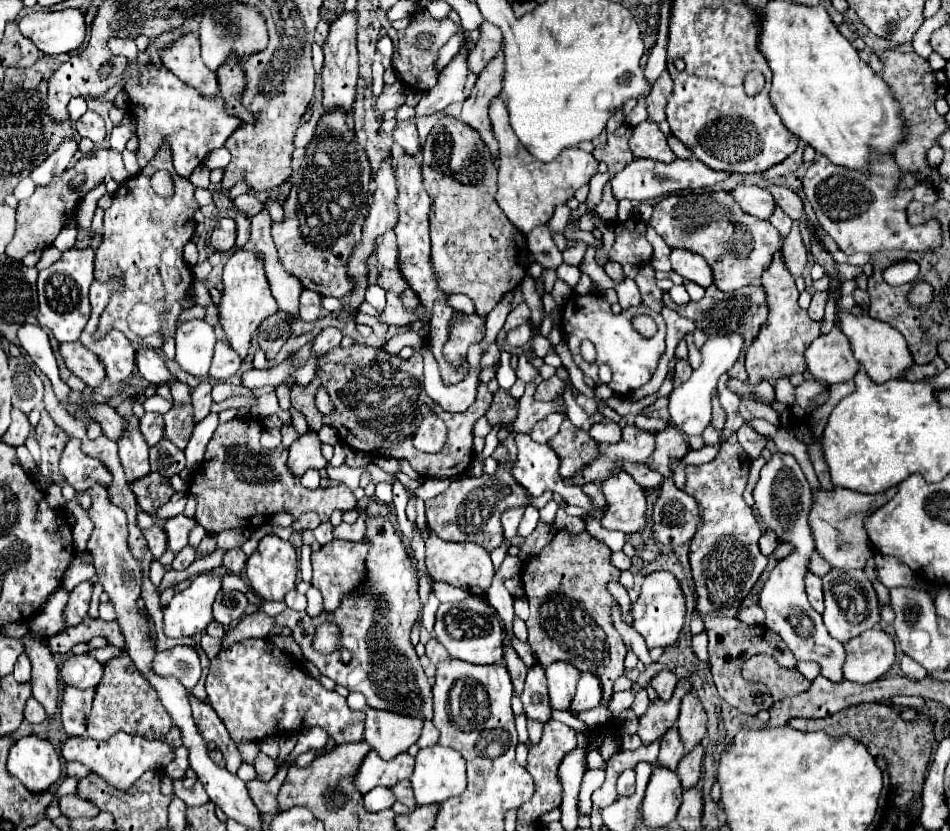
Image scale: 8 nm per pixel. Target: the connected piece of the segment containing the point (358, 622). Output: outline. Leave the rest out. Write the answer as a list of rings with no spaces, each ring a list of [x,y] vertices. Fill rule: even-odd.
[[[370,518],[366,522],[364,542],[370,546],[366,556],[364,584],[344,594],[336,610],[322,610],[314,618],[306,612],[294,612],[286,608],[274,618],[275,626],[269,634],[280,635],[284,627],[290,628],[292,638],[302,648],[306,660],[310,660],[324,676],[332,678],[336,684],[348,688],[350,692],[362,692],[370,708],[432,720],[432,686],[428,684],[418,654],[410,642],[410,628],[420,616],[416,568],[412,566],[406,544],[388,518]],[[324,620],[332,620],[342,628],[342,646],[350,650],[350,662],[342,662],[336,652],[324,656],[312,648],[314,630]],[[370,674],[376,674],[376,678],[370,678]]]

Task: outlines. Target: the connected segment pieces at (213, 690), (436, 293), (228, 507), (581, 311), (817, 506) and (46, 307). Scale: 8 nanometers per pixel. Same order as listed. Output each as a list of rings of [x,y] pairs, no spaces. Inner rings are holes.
[[[264,638],[242,640],[220,652],[218,658],[220,660],[210,662],[206,692],[212,708],[230,730],[234,742],[240,742],[242,738],[258,742],[266,736],[300,732],[314,726],[324,728],[336,744],[362,740],[366,712],[350,710],[344,696],[326,690],[272,642]]]
[[[402,154],[396,160],[396,182],[398,182],[398,196],[396,196],[396,206],[398,206],[398,222],[394,226],[394,232],[398,236],[398,266],[402,276],[406,278],[406,282],[410,284],[410,288],[418,294],[420,302],[432,312],[432,320],[430,320],[430,352],[434,354],[438,366],[440,366],[440,374],[442,374],[442,382],[444,384],[456,384],[458,374],[450,374],[450,368],[446,366],[446,360],[442,358],[442,346],[446,342],[446,334],[450,330],[450,318],[454,314],[458,314],[456,310],[452,310],[448,306],[448,296],[442,290],[438,290],[436,282],[434,282],[434,274],[430,270],[430,234],[428,234],[428,212],[430,212],[430,196],[426,194],[424,186],[422,186],[422,174],[420,174],[420,162],[418,158],[412,158],[410,154]]]
[[[254,416],[234,418],[226,424],[220,424],[218,430],[214,432],[212,440],[208,442],[204,462],[192,474],[192,482],[190,482],[190,490],[188,490],[196,496],[196,516],[194,518],[208,530],[208,534],[218,534],[222,530],[252,528],[252,526],[258,528],[260,524],[268,522],[268,516],[274,516],[282,510],[290,512],[296,520],[306,512],[318,512],[322,522],[326,522],[334,510],[354,510],[356,508],[358,500],[354,498],[352,490],[348,490],[348,486],[344,486],[344,484],[330,486],[330,488],[316,488],[316,490],[304,488],[300,484],[300,478],[288,468],[288,448],[282,444],[272,450],[264,448],[260,444],[262,430],[264,430],[264,424],[260,418],[254,418]]]
[[[572,294],[564,306],[562,306],[562,334],[564,334],[564,342],[570,348],[572,360],[574,364],[590,378],[594,378],[596,384],[602,384],[598,378],[598,366],[606,364],[612,370],[612,380],[610,380],[610,388],[614,390],[614,394],[618,396],[628,396],[634,390],[638,390],[640,386],[644,386],[646,382],[650,382],[652,374],[656,372],[658,360],[666,350],[664,344],[664,336],[666,336],[666,324],[662,320],[662,316],[654,310],[650,310],[648,306],[640,304],[636,308],[628,308],[622,310],[620,314],[614,314],[610,310],[610,304],[606,302],[606,298],[602,294]],[[636,314],[650,314],[656,324],[658,324],[658,332],[652,338],[642,338],[638,332],[632,330],[632,316]],[[582,340],[590,340],[596,346],[598,358],[594,364],[586,364],[580,356],[580,342]]]
[[[822,486],[812,492],[812,510],[810,510],[810,528],[814,534],[816,550],[830,562],[832,568],[864,568],[866,560],[874,556],[868,532],[864,528],[864,520],[870,518],[880,506],[892,500],[896,488],[878,494],[862,494],[848,488],[834,486],[832,490],[824,490]]]
[[[66,250],[62,258],[50,268],[42,270],[38,276],[38,322],[48,328],[58,342],[74,342],[80,338],[88,318],[90,318],[90,302],[88,288],[94,282],[94,250]]]

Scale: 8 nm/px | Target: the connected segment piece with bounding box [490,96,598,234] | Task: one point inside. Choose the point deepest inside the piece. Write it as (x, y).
(528, 190)

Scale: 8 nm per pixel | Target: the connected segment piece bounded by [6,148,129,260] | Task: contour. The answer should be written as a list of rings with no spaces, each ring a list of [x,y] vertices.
[[[100,148],[100,150],[92,152],[90,156],[84,156],[82,160],[78,160],[74,166],[64,170],[60,176],[54,176],[46,186],[38,186],[36,192],[28,200],[22,200],[16,208],[16,234],[14,234],[12,242],[6,246],[6,256],[12,260],[22,260],[28,252],[48,248],[52,244],[54,236],[60,234],[66,220],[72,216],[78,198],[86,196],[92,188],[102,184],[104,176],[108,172],[112,172],[117,184],[122,185],[123,182],[126,182],[126,178],[129,178],[123,164],[122,154],[116,150]]]

